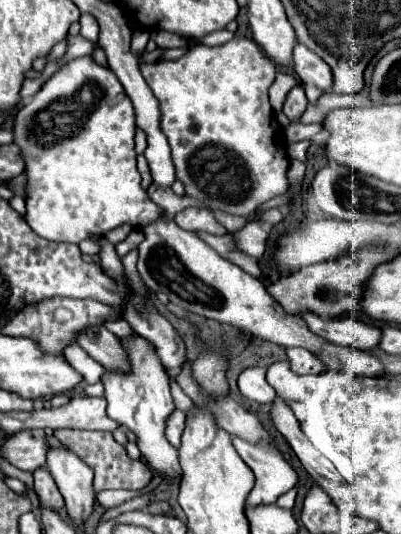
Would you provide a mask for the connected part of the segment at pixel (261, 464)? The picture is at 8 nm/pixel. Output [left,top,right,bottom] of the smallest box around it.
[233,438,297,506]

